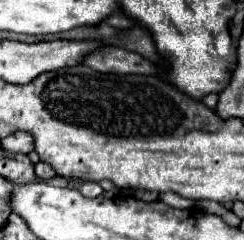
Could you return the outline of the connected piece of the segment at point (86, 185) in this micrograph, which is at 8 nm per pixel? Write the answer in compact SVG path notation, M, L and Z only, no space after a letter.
M87 180L87 182L83 182L83 184L79 184L79 188L77 188L83 196L101 196L103 194L103 188L97 184L97 182L91 182L91 180Z

